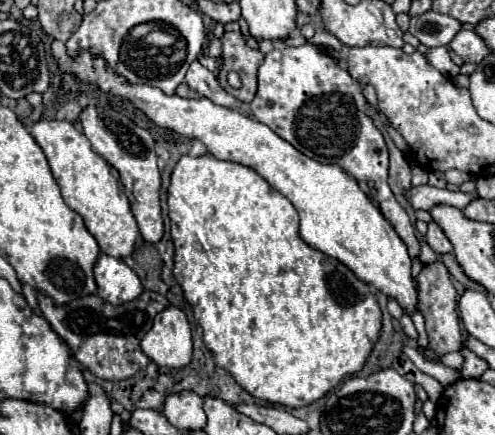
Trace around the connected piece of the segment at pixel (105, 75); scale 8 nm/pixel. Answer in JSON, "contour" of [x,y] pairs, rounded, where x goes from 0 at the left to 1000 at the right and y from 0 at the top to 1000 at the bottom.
{"contour":[[[121,92],[105,99],[105,122],[125,163],[149,168],[166,186],[194,191],[206,209],[263,228],[315,287],[384,320],[404,320],[436,366],[473,370],[513,389],[549,434],[570,444],[598,476],[606,494],[606,545],[626,568],[683,595],[727,646],[747,651],[788,687],[800,687],[816,720],[836,724],[844,715],[844,655],[832,637],[832,595],[820,559],[812,559],[796,522],[776,503],[768,480],[747,467],[723,421],[683,379],[651,379],[610,356],[533,283],[513,278],[477,251],[432,241],[416,223],[368,228],[360,218],[331,218],[315,200],[259,195],[246,177],[214,159],[214,145],[202,131],[186,131],[182,122],[162,122],[154,136],[137,131]]]}

